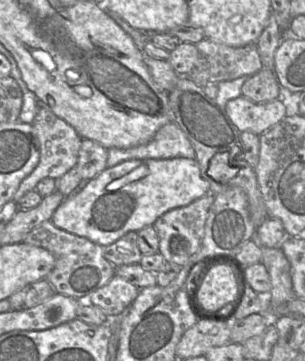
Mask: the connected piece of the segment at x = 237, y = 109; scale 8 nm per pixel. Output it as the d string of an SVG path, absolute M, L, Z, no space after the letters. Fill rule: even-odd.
M239 96L226 103L225 111L240 132L250 131L259 136L286 117L287 107L279 99L256 103Z

